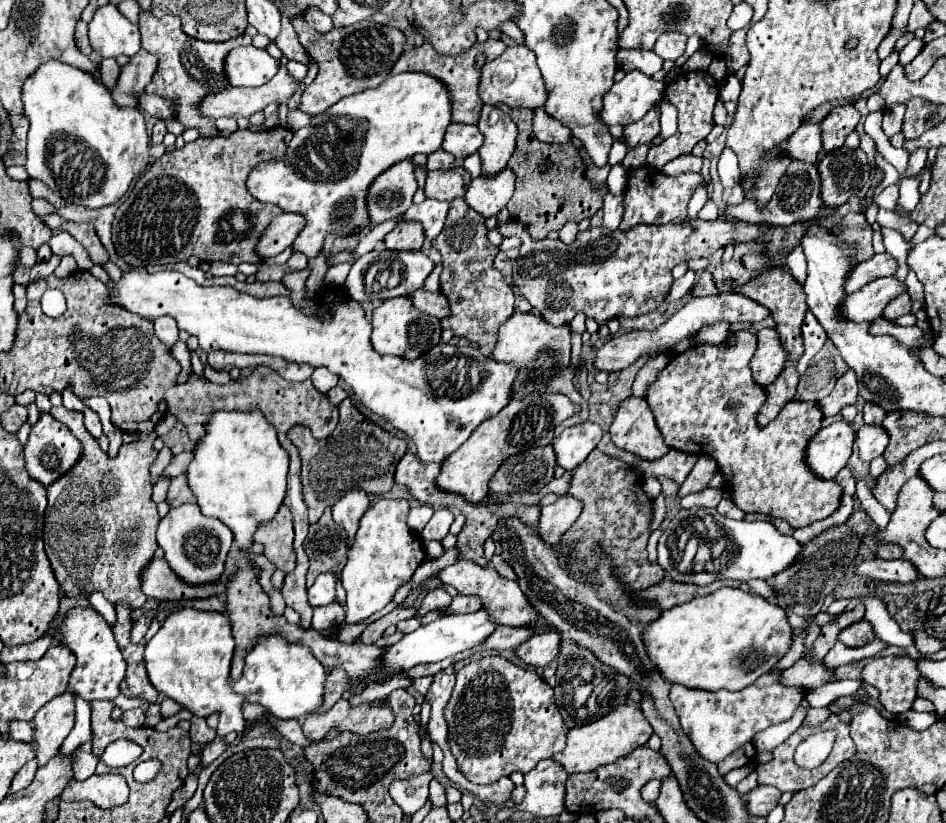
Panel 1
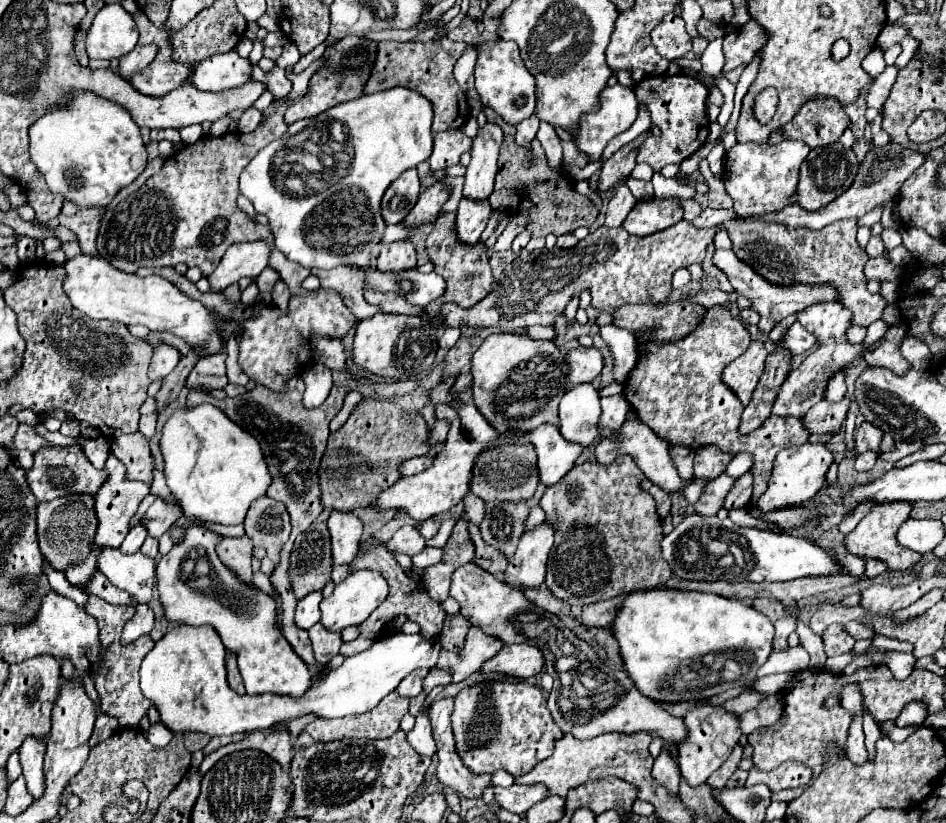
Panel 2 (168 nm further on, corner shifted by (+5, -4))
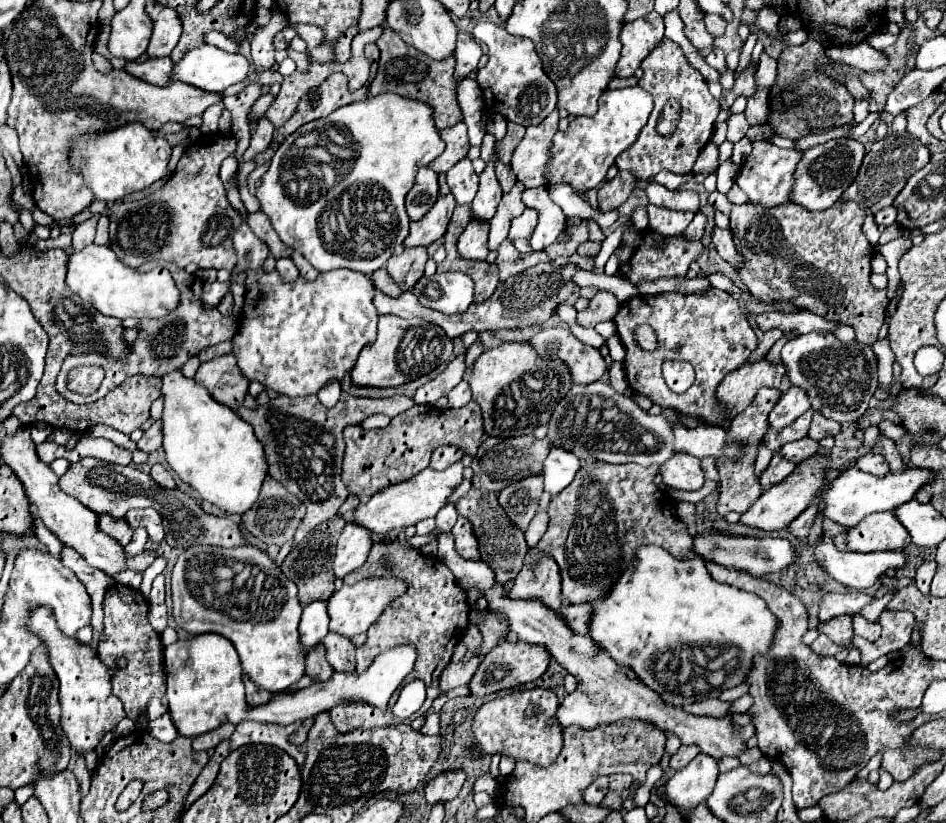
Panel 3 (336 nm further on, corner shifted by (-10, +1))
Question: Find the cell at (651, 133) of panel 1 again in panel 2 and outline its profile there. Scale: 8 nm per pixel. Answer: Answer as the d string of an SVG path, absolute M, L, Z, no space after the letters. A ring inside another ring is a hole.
M642 133L636 141L624 145L620 151L616 151L604 165L600 171L600 179L598 179L598 191L606 193L612 187L616 187L618 183L626 181L628 175L632 173L634 165L636 165L636 149L640 147L640 141L644 141L644 137L648 137L648 133Z

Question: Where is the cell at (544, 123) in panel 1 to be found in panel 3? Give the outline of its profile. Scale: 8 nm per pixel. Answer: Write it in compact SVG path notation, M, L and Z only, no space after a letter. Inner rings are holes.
M559 110L551 112L551 116L543 120L543 124L527 128L525 138L513 152L511 170L527 188L547 184L547 160L551 154L551 138L557 132L557 122Z

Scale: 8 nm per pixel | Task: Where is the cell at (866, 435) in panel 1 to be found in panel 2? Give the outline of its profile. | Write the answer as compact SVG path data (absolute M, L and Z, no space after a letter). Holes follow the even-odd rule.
M862 453L862 455L858 455L856 457L856 463L854 463L854 469L856 471L870 471L872 467L874 467L874 463L876 463L876 453Z

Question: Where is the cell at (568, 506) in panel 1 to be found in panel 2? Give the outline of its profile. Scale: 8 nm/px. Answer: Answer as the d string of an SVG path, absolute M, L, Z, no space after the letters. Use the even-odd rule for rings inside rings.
M542 523L534 531L524 533L520 537L516 553L508 563L508 569L504 571L504 581L518 589L542 587L552 541L554 533L546 523Z

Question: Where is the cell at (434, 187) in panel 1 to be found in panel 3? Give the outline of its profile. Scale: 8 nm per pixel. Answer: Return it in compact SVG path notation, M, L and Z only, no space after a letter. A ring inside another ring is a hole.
M453 194L439 196L437 204L427 212L427 216L423 216L417 222L411 222L411 232L407 236L405 246L429 246L431 242L439 240L447 230L453 208L455 208Z

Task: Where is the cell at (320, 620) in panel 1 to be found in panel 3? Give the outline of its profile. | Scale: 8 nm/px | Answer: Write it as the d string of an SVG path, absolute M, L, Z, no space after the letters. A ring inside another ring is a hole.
M329 632L323 644L327 648L327 660L333 666L333 670L351 672L355 668L355 646L349 638L339 636L337 632Z

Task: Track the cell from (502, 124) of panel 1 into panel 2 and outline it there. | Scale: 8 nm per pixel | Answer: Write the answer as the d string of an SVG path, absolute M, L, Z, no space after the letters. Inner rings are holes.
M486 123L472 145L472 161L466 171L464 197L472 201L488 199L498 173L498 151L502 145L502 133L498 125Z

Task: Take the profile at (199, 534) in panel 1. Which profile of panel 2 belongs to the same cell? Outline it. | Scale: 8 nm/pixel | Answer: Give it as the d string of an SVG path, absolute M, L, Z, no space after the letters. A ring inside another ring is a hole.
M188 525L184 543L174 545L172 551L160 559L156 567L156 587L166 621L214 627L226 651L236 655L248 695L304 695L310 687L312 673L280 631L276 621L276 599L254 583L246 585L232 569L224 567L214 551L216 541L220 541L220 535L198 525Z

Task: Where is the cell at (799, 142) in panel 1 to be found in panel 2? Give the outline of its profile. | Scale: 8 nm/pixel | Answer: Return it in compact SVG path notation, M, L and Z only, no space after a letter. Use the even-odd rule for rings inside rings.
M782 141L778 145L736 143L726 153L724 167L724 185L734 199L734 213L738 217L762 217L790 205L798 185L798 169L808 151L810 147L802 141Z

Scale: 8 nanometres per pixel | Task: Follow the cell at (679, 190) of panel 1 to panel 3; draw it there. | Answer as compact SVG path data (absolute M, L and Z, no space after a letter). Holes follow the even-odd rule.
M647 206L649 212L649 228L663 236L679 236L685 232L695 214L683 214L677 210L669 210L663 206Z

